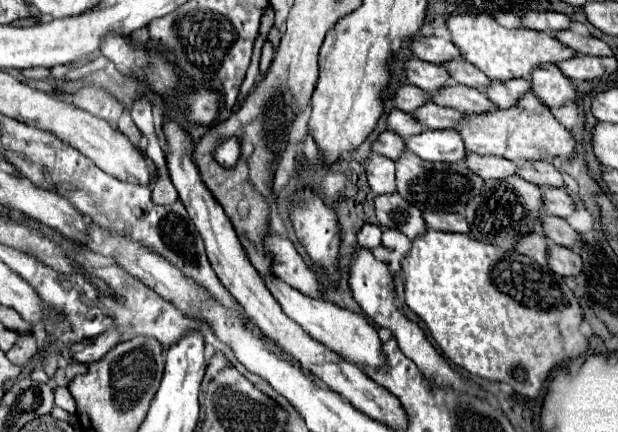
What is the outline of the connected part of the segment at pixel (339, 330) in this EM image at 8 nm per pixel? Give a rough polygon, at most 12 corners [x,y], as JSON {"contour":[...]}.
{"contour":[[260,274],[284,314],[344,360],[386,366],[364,316]]}

